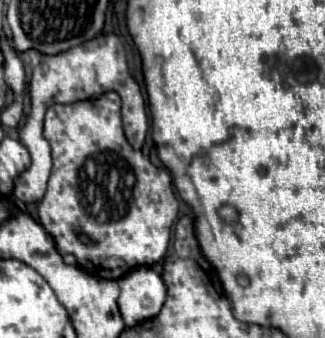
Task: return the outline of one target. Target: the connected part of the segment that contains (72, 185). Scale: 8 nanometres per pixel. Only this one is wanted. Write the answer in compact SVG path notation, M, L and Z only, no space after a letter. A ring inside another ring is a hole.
M107 92L103 96L99 96L97 100L85 100L85 102L75 102L75 104L55 104L47 110L45 114L45 128L43 128L43 136L51 146L51 156L53 156L53 170L51 170L51 178L47 184L47 192L45 198L39 204L39 222L43 224L43 228L47 230L47 234L55 240L57 250L65 256L65 254L75 254L77 264L87 270L89 274L97 276L97 278L105 278L105 280L119 280L123 278L127 272L139 268L139 266L155 266L165 254L167 254L167 246L169 246L169 238L171 238L171 226L177 220L177 198L173 194L173 186L171 186L171 178L165 176L163 170L155 168L139 150L133 150L133 146L127 142L125 132L123 132L123 124L121 124L121 98L117 92ZM77 232L85 234L93 246L87 246L85 242L81 242L81 238L77 238Z

